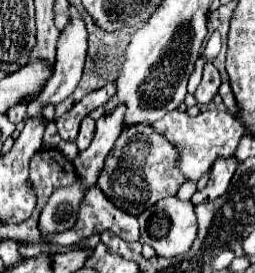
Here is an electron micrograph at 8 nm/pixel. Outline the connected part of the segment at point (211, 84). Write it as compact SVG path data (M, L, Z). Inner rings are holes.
M205 63L203 69L203 79L195 91L195 99L201 107L207 107L213 97L219 93L219 85L221 85L221 73L213 63Z

